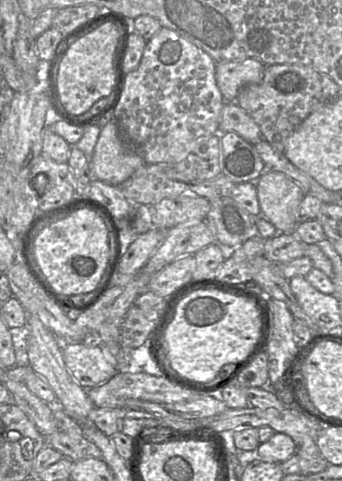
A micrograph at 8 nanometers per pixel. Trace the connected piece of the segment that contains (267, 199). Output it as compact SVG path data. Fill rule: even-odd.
M266 170L256 181L260 216L282 233L293 232L297 210L305 195L302 187L284 173Z

